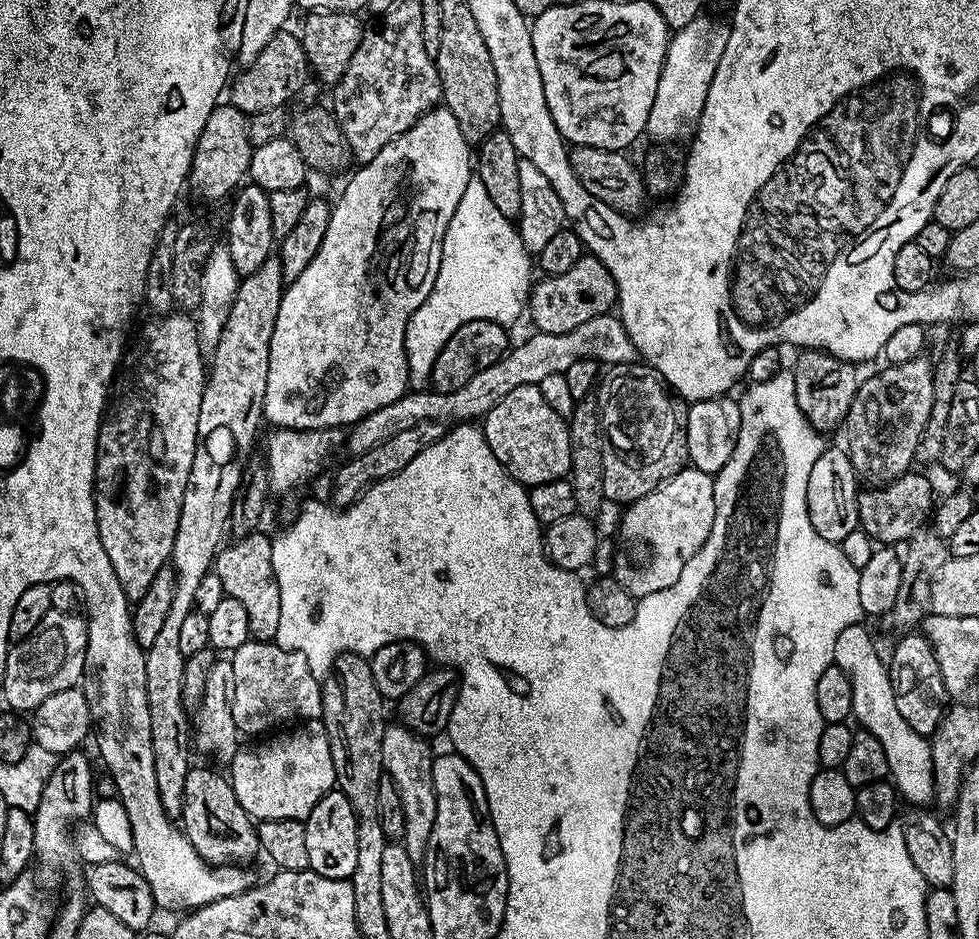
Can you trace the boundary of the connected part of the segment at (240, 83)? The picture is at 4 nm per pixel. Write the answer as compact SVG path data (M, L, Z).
M282 30L266 42L266 48L254 63L247 65L240 77L237 75L230 84L230 102L245 114L253 114L271 107L285 107L287 100L292 100L310 80L308 59L304 53L304 42L299 35L289 30Z

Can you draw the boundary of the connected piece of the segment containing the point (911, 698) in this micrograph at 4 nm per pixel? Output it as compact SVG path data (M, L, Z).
M923 634L901 636L904 637L897 642L896 649L892 652L892 660L887 661L888 673L896 691L898 710L918 734L931 737L950 704L946 682L942 678L942 670L938 670L938 658L931 642Z

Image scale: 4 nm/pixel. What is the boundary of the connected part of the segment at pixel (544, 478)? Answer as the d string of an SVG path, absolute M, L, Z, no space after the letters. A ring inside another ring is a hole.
M538 384L518 386L518 390L510 390L510 394L506 394L506 398L502 398L502 402L498 402L498 406L494 406L482 417L482 427L490 450L494 450L494 458L498 458L500 465L519 484L525 486L545 484L565 479L571 473L568 420L559 416L554 410L554 406L550 406L550 402L546 402L546 398L542 398L542 390Z

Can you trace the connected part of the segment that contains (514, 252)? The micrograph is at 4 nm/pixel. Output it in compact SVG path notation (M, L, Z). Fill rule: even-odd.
M473 174L465 192L462 193L462 202L458 202L458 210L454 210L454 218L450 218L450 226L444 235L438 278L426 302L422 302L418 310L414 310L406 326L404 353L408 363L409 385L416 390L429 387L434 362L442 346L446 346L446 342L452 337L454 330L458 330L458 326L475 320L493 320L505 326L512 326L520 315L523 317L534 283L532 268L534 272L533 257L522 242L517 225L498 211L498 206L494 206L486 186L482 186L480 179Z

